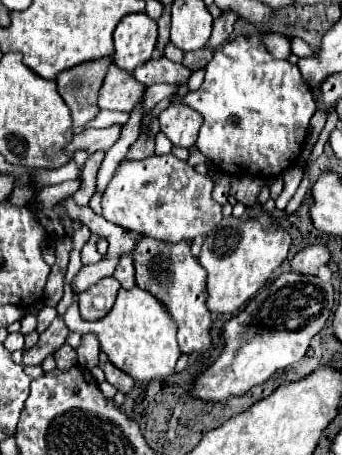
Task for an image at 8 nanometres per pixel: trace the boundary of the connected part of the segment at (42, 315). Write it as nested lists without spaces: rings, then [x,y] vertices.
[[[43,307],[39,313],[37,313],[37,331],[39,333],[43,333],[49,325],[51,325],[51,321],[57,317],[57,311],[55,311],[55,307]]]

